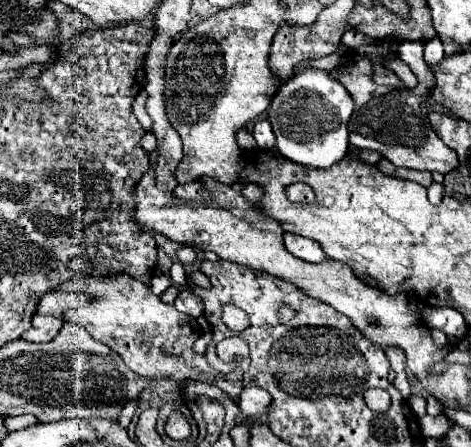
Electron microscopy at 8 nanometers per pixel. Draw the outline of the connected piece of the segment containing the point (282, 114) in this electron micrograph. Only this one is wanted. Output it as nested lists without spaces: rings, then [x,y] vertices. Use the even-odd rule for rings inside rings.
[[[307,69],[297,77],[291,77],[269,105],[269,123],[277,137],[277,149],[283,157],[309,165],[331,167],[347,155],[347,123],[355,109],[351,95],[343,85],[329,77],[329,71]]]

